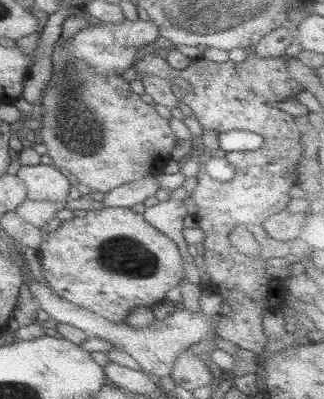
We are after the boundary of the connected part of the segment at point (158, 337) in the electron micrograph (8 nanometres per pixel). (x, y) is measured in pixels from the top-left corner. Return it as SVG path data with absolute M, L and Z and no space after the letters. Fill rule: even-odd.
M28 275L28 278L26 277L24 282L28 284L28 290L33 296L37 308L46 312L50 319L79 328L88 337L100 337L110 341L113 346L116 346L116 349L131 356L143 371L150 372L150 374L154 374L160 379L170 376L173 370L173 362L180 353L188 349L192 344L207 339L210 330L216 331L217 329L217 323L215 326L211 325L208 317L201 310L192 312L186 309L176 309L164 320L155 320L149 326L134 329L125 323L114 324L89 310L68 302L65 298L58 296L50 287L44 287L34 277L30 278L30 275Z

